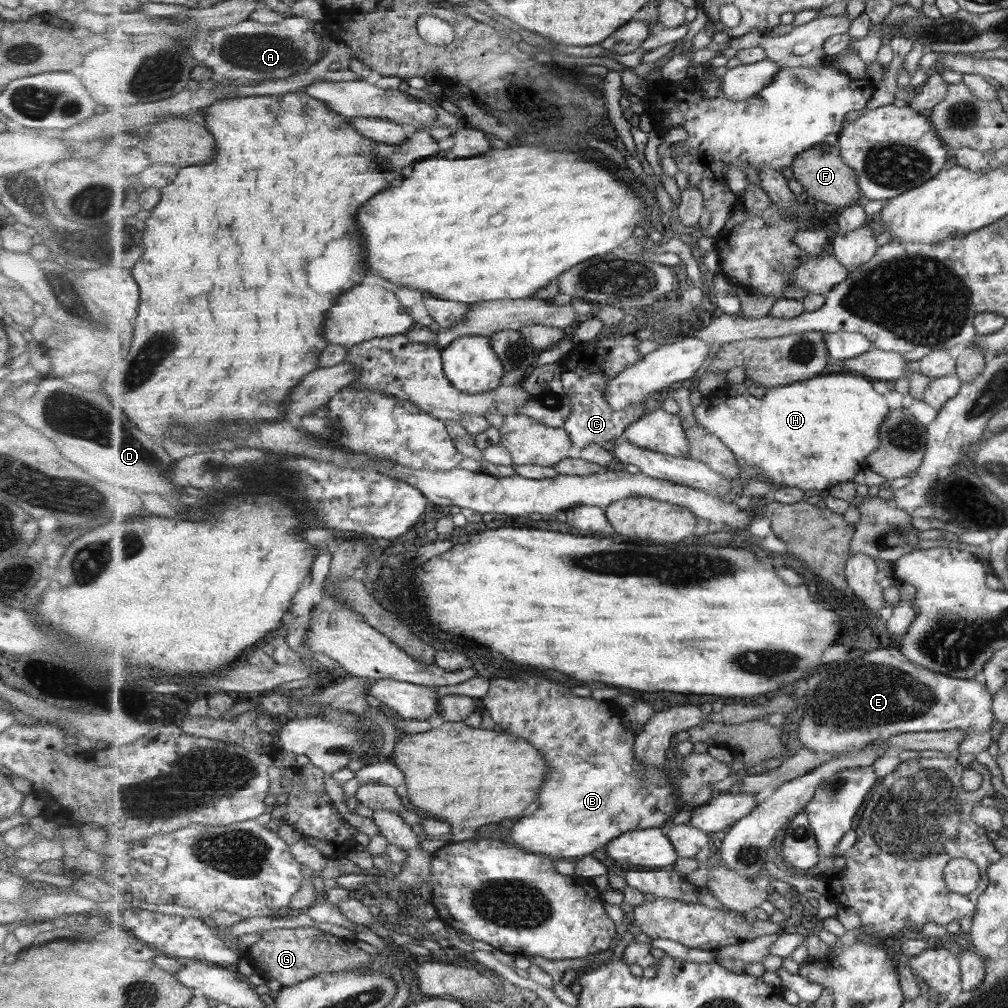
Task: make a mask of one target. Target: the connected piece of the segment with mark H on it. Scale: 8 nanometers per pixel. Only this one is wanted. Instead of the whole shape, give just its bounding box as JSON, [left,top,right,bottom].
[697,374,891,494]

